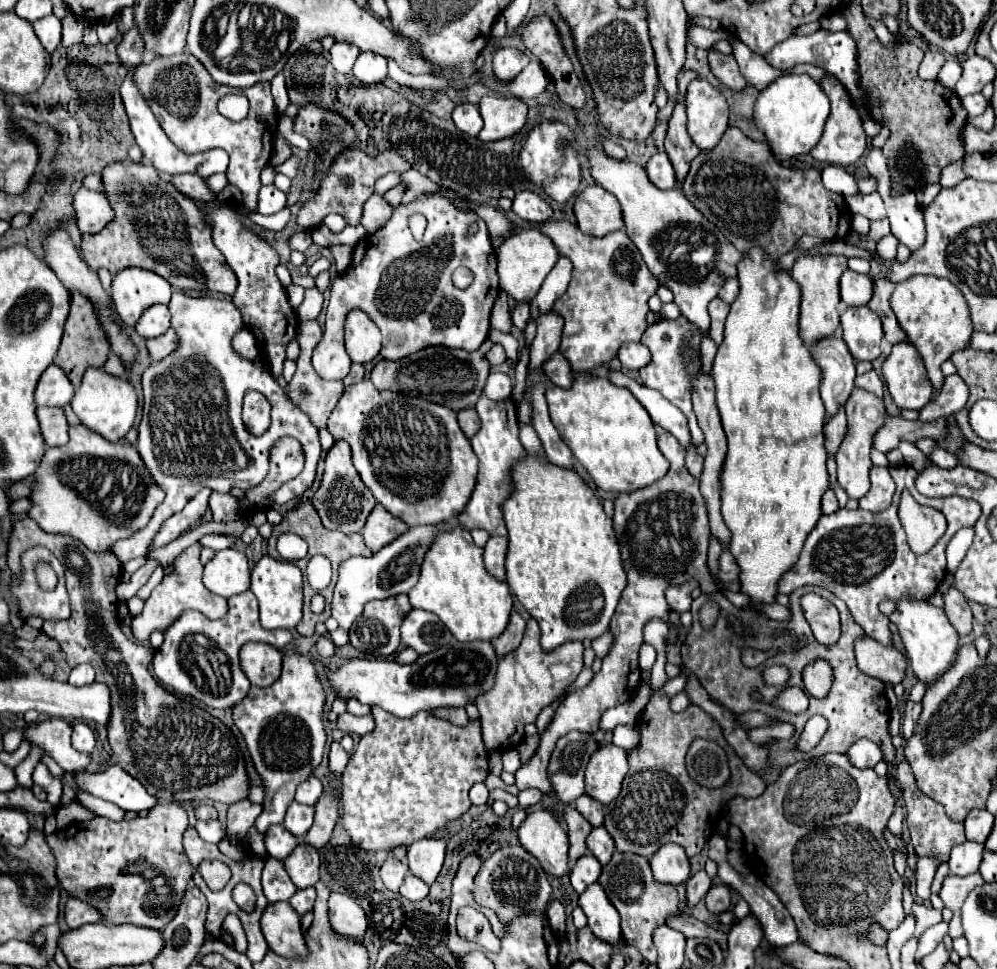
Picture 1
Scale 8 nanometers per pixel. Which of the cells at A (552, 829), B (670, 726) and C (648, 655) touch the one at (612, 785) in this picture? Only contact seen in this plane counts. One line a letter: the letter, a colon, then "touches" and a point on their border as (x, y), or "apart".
A: apart
B: touches (622, 781)
C: apart

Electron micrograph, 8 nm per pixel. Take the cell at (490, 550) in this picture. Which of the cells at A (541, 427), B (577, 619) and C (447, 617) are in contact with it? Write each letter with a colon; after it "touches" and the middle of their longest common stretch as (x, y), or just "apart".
A: apart
B: touches (505, 558)
C: touches (487, 569)

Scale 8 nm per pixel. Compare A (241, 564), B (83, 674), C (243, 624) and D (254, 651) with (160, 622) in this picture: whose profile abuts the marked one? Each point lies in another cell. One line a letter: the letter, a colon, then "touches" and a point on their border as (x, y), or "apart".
A: touches (209, 589)
B: apart
C: touches (199, 612)
D: apart

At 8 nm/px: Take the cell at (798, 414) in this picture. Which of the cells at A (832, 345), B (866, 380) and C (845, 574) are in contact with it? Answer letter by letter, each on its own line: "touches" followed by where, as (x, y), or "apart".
A: touches (821, 380)
B: apart
C: touches (798, 554)

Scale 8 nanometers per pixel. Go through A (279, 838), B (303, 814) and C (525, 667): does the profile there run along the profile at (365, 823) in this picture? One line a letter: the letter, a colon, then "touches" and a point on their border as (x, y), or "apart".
A: apart
B: apart
C: touches (481, 735)

